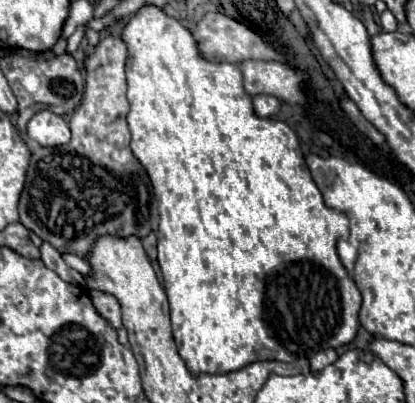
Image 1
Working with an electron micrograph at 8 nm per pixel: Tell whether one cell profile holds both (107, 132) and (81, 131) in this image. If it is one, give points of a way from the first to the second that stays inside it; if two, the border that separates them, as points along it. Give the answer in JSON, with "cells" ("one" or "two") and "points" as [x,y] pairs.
{"cells":"one","points":[[85,122]]}

